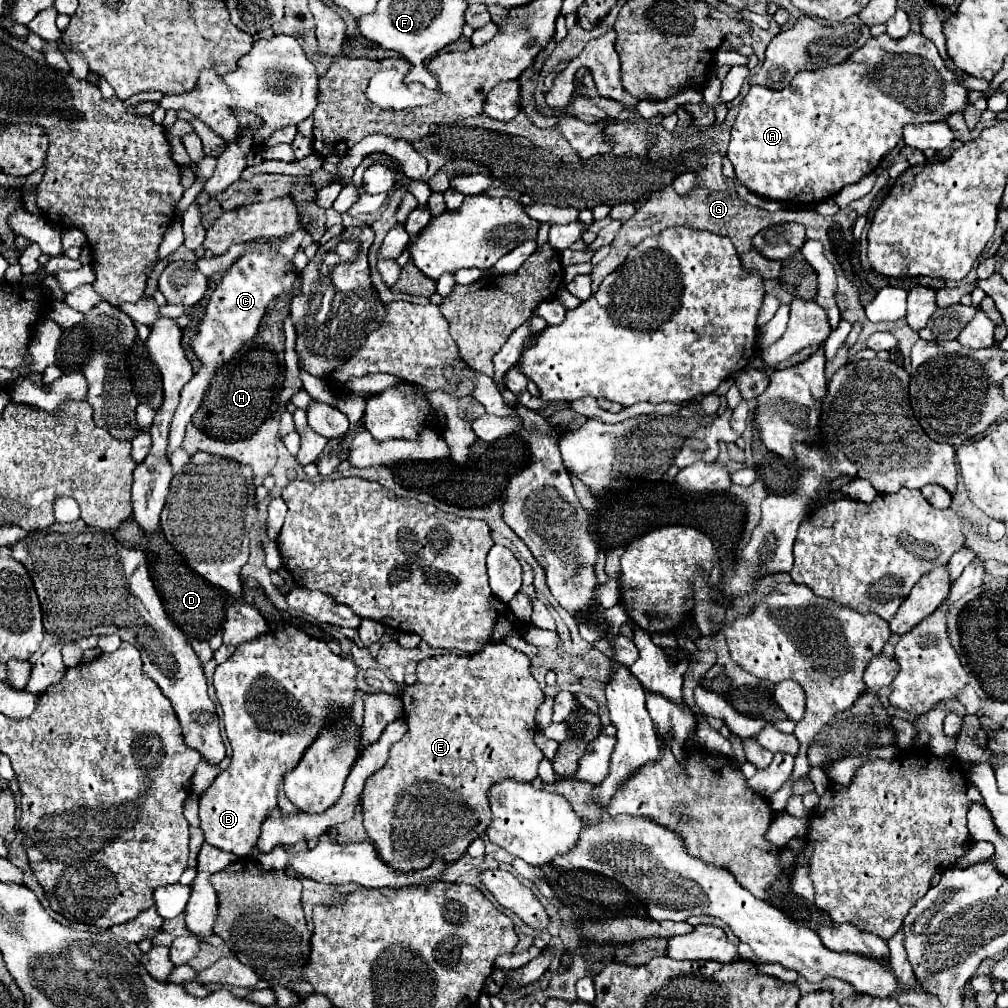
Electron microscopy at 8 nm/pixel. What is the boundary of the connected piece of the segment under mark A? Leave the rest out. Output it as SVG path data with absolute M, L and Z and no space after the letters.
M886 33L880 35L880 37L872 37L868 39L868 43L864 47L860 47L856 53L852 53L844 63L838 63L838 65L828 65L824 67L822 71L798 71L796 77L792 79L792 83L788 87L784 87L782 91L774 91L774 89L766 89L766 87L750 87L748 95L742 99L742 105L740 105L740 113L734 121L734 127L732 127L732 137L730 137L730 145L728 145L728 159L732 161L734 169L736 169L736 179L746 187L750 189L752 193L764 197L764 199L772 199L772 201L792 201L792 203L820 203L828 197L834 197L836 193L840 193L846 185L854 185L858 183L864 175L872 173L880 159L892 149L896 147L896 143L900 141L900 131L904 125L908 123L932 123L932 121L944 121L950 113L954 111L962 111L966 107L966 95L968 95L968 89L962 87L954 73L944 65L936 45L926 39L924 35L920 33L908 33L906 37L902 39L890 39Z

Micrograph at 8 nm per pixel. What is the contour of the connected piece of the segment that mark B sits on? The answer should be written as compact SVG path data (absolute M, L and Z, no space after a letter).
M296 627L276 629L250 643L244 643L224 663L236 663L236 683L224 683L222 699L224 727L232 745L232 761L228 769L222 771L200 795L200 829L204 831L206 843L236 857L246 857L256 847L262 821L276 807L278 781L286 771L298 765L300 757L328 719L324 715L324 707L352 707L358 667L350 659L334 655L324 641L318 641Z

